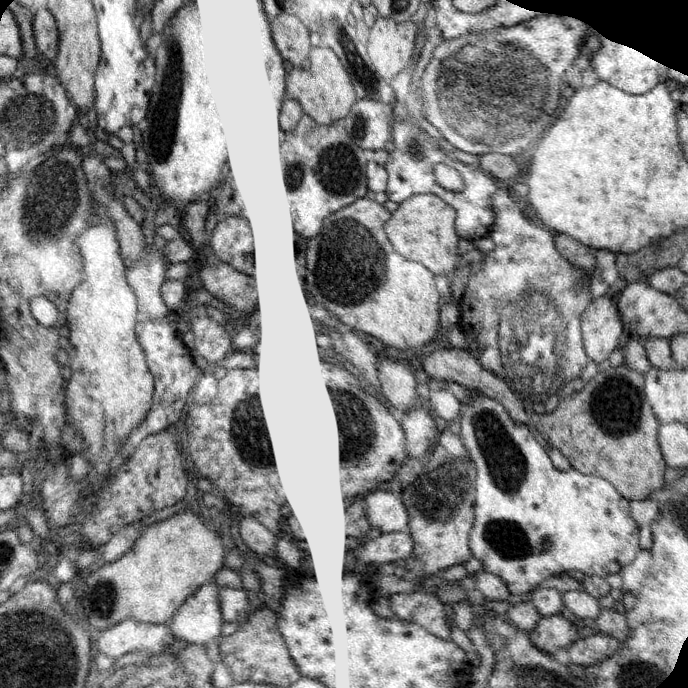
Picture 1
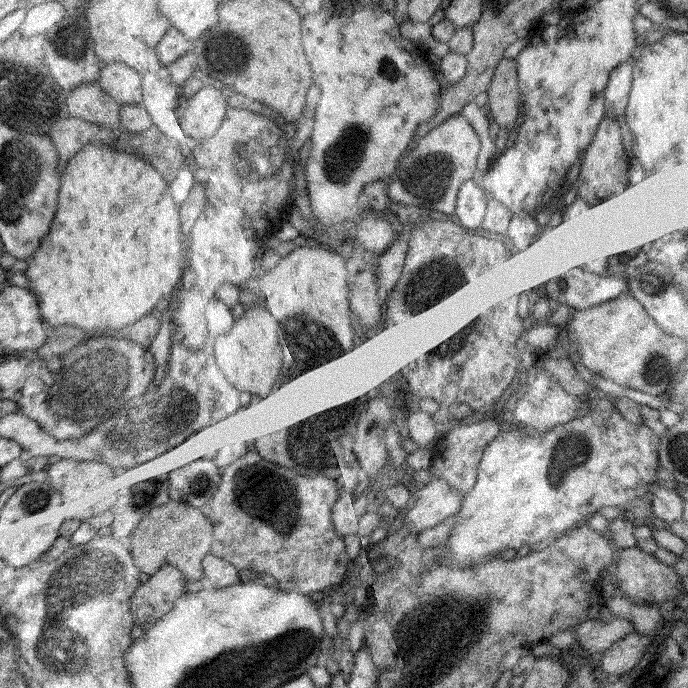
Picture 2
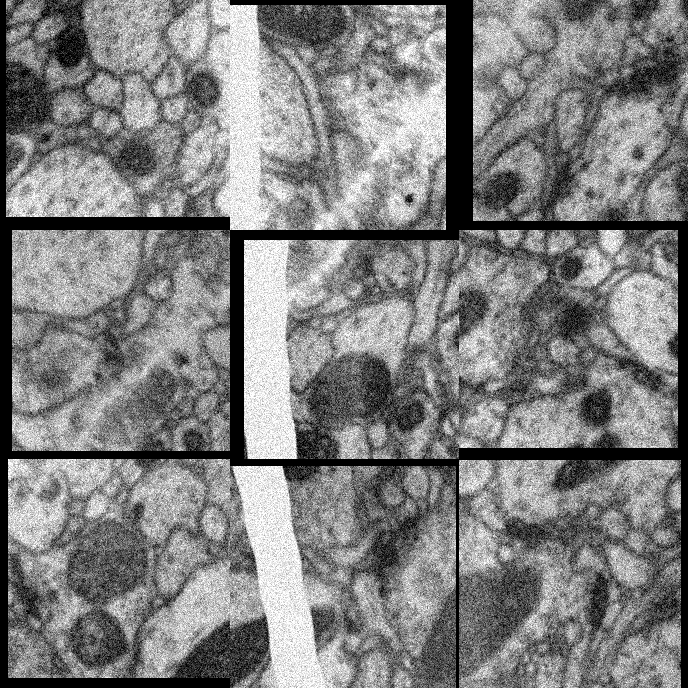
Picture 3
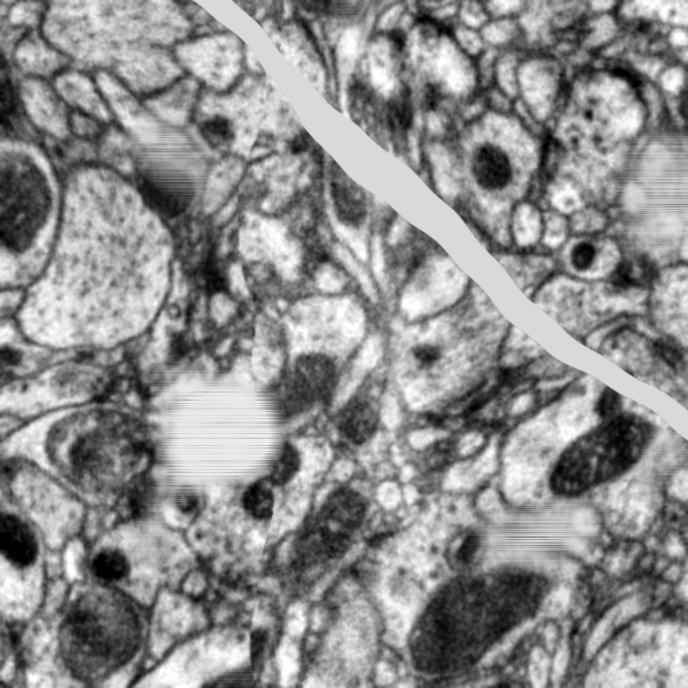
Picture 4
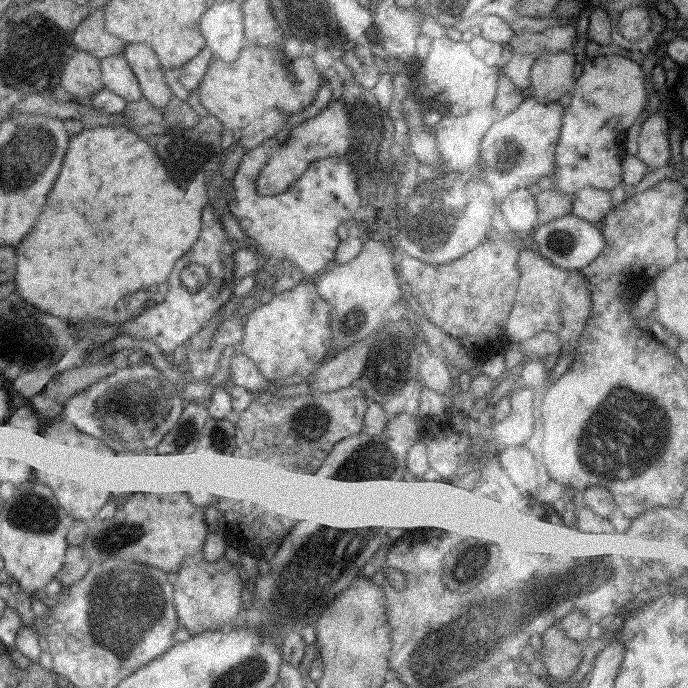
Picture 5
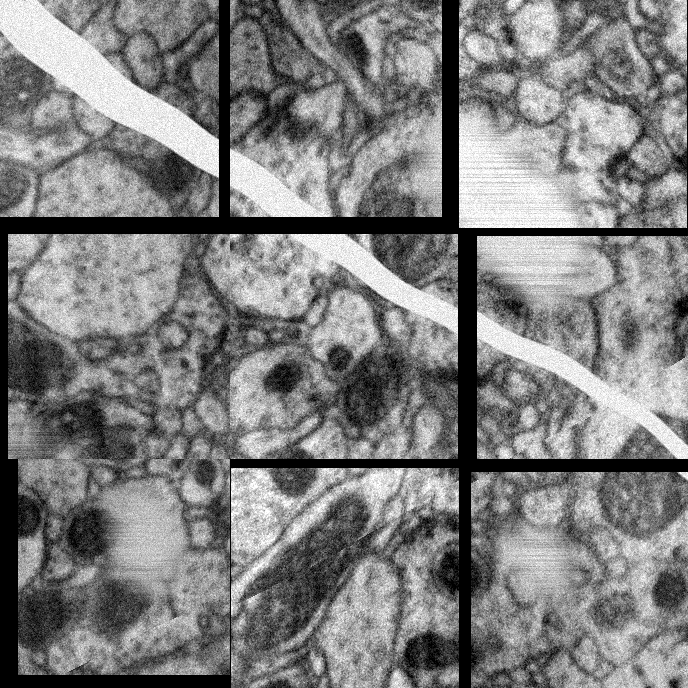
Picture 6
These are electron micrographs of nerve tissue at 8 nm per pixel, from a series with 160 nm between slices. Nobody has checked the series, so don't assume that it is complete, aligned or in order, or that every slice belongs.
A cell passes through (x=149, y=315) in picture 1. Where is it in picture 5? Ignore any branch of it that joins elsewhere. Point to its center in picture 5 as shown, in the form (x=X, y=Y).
(x=518, y=427)

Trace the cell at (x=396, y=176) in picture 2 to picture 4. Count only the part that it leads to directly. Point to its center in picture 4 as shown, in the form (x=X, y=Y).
(x=484, y=178)

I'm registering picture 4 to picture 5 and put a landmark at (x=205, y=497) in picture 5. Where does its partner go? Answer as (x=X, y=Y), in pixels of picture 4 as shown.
(x=184, y=523)

